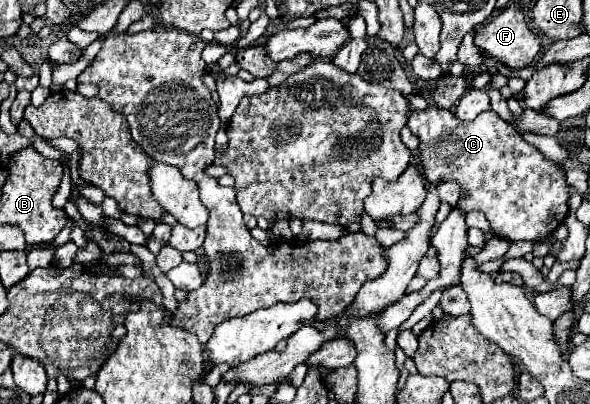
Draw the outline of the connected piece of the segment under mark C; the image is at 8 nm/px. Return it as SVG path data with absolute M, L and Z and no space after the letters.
M429 105L423 111L409 111L407 127L419 137L419 161L427 181L457 181L467 197L459 199L459 207L465 213L481 211L497 237L507 241L541 241L551 235L567 217L569 207L569 185L565 181L563 167L543 157L533 145L529 145L509 123L505 123L495 111L483 111L475 121L463 123L451 111Z

